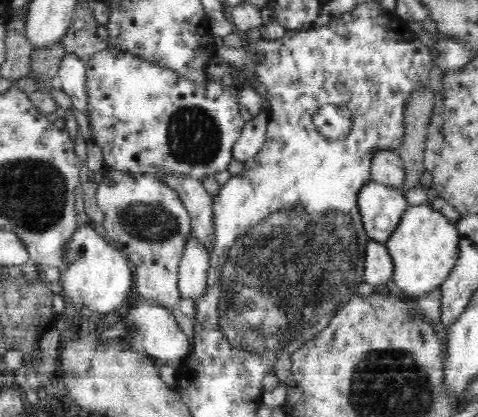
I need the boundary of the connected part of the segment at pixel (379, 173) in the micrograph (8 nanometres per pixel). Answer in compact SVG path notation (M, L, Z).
M396 150L377 151L370 164L370 180L388 187L400 188L404 183L404 164Z

